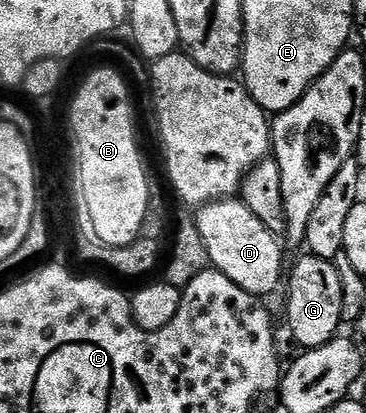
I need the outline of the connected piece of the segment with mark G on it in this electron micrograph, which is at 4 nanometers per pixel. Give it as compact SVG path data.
M303 253L303 256L300 257L299 260L296 261L295 264L290 264L289 274L285 279L285 291L287 287L287 327L291 330L291 335L296 339L297 342L300 343L303 349L310 349L319 346L325 346L327 342L331 339L336 338L340 334L339 327L342 328L344 326L343 318L341 317L341 277L337 273L337 269L335 268L334 262L330 259L322 259L321 257L317 257L316 255L312 255L310 253Z

